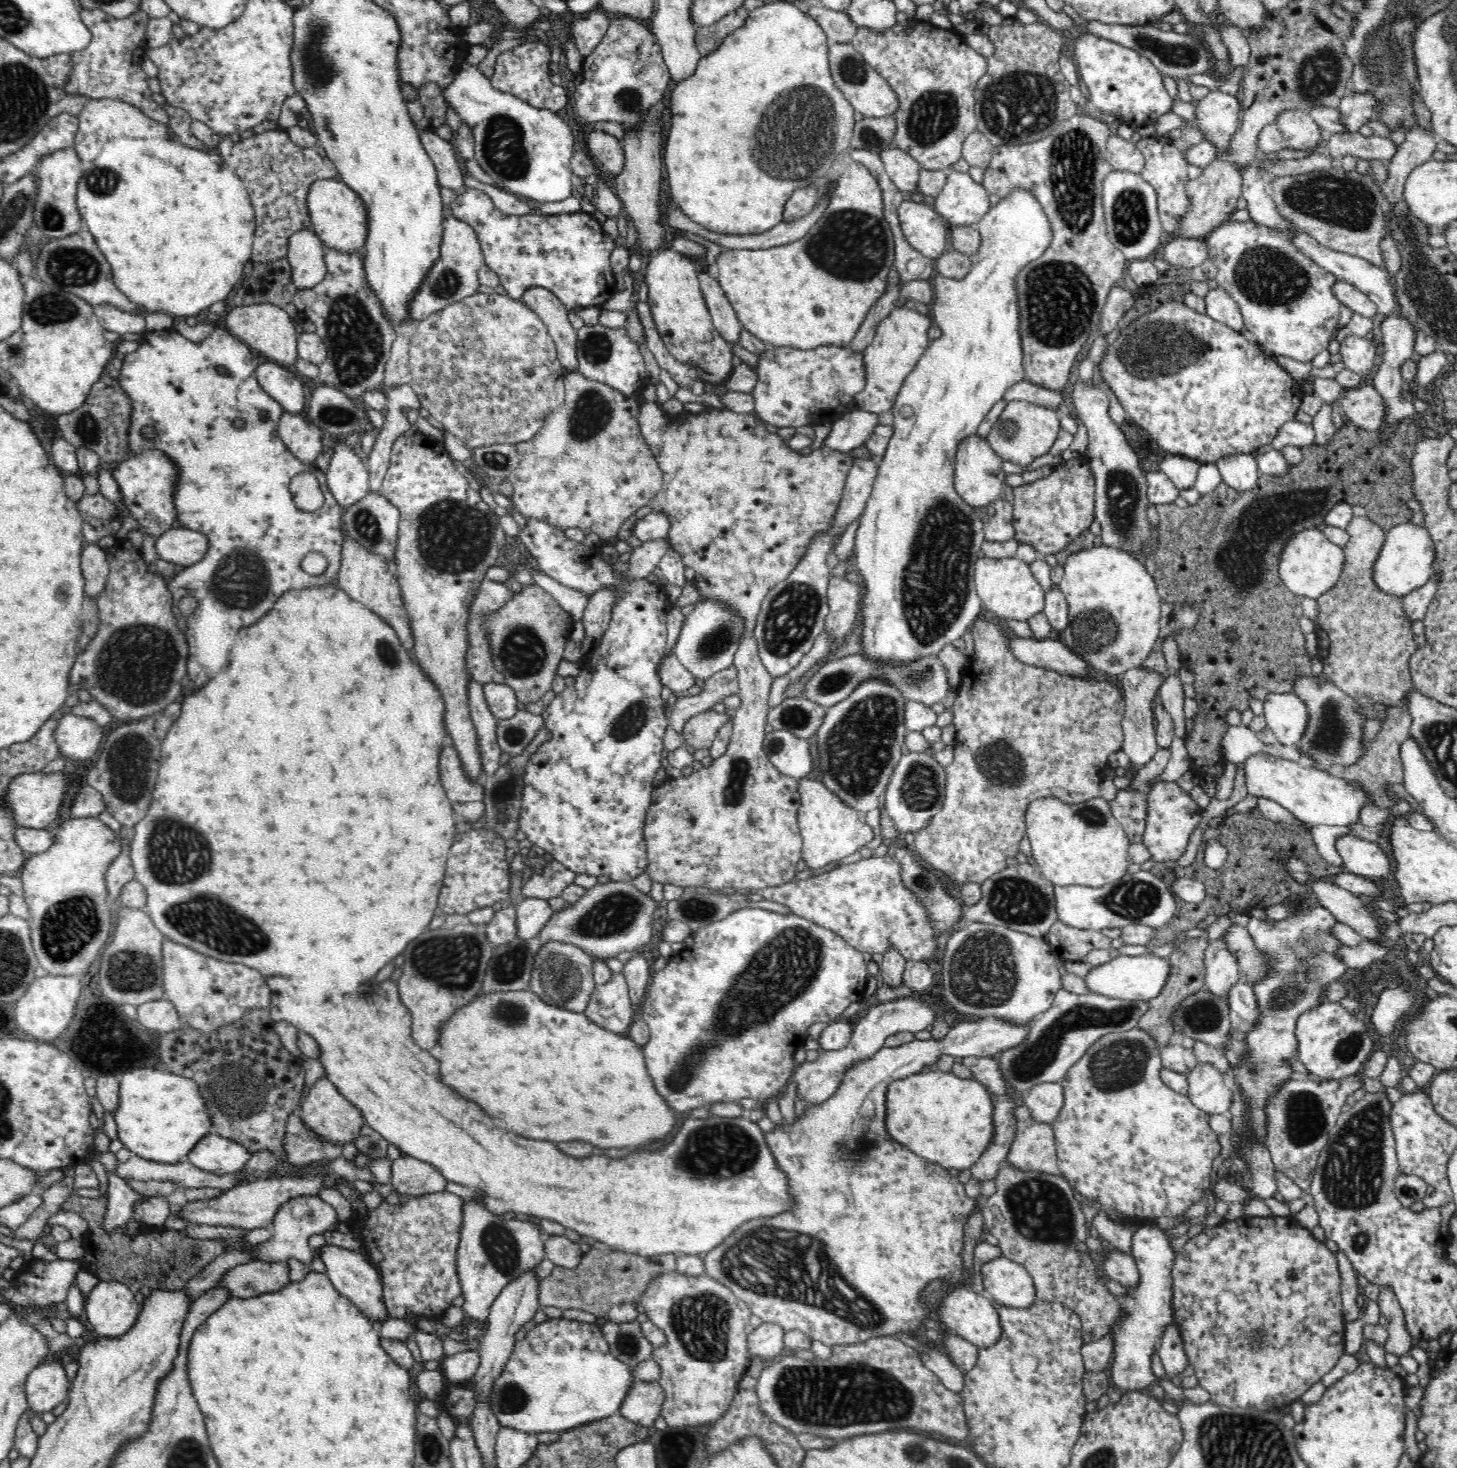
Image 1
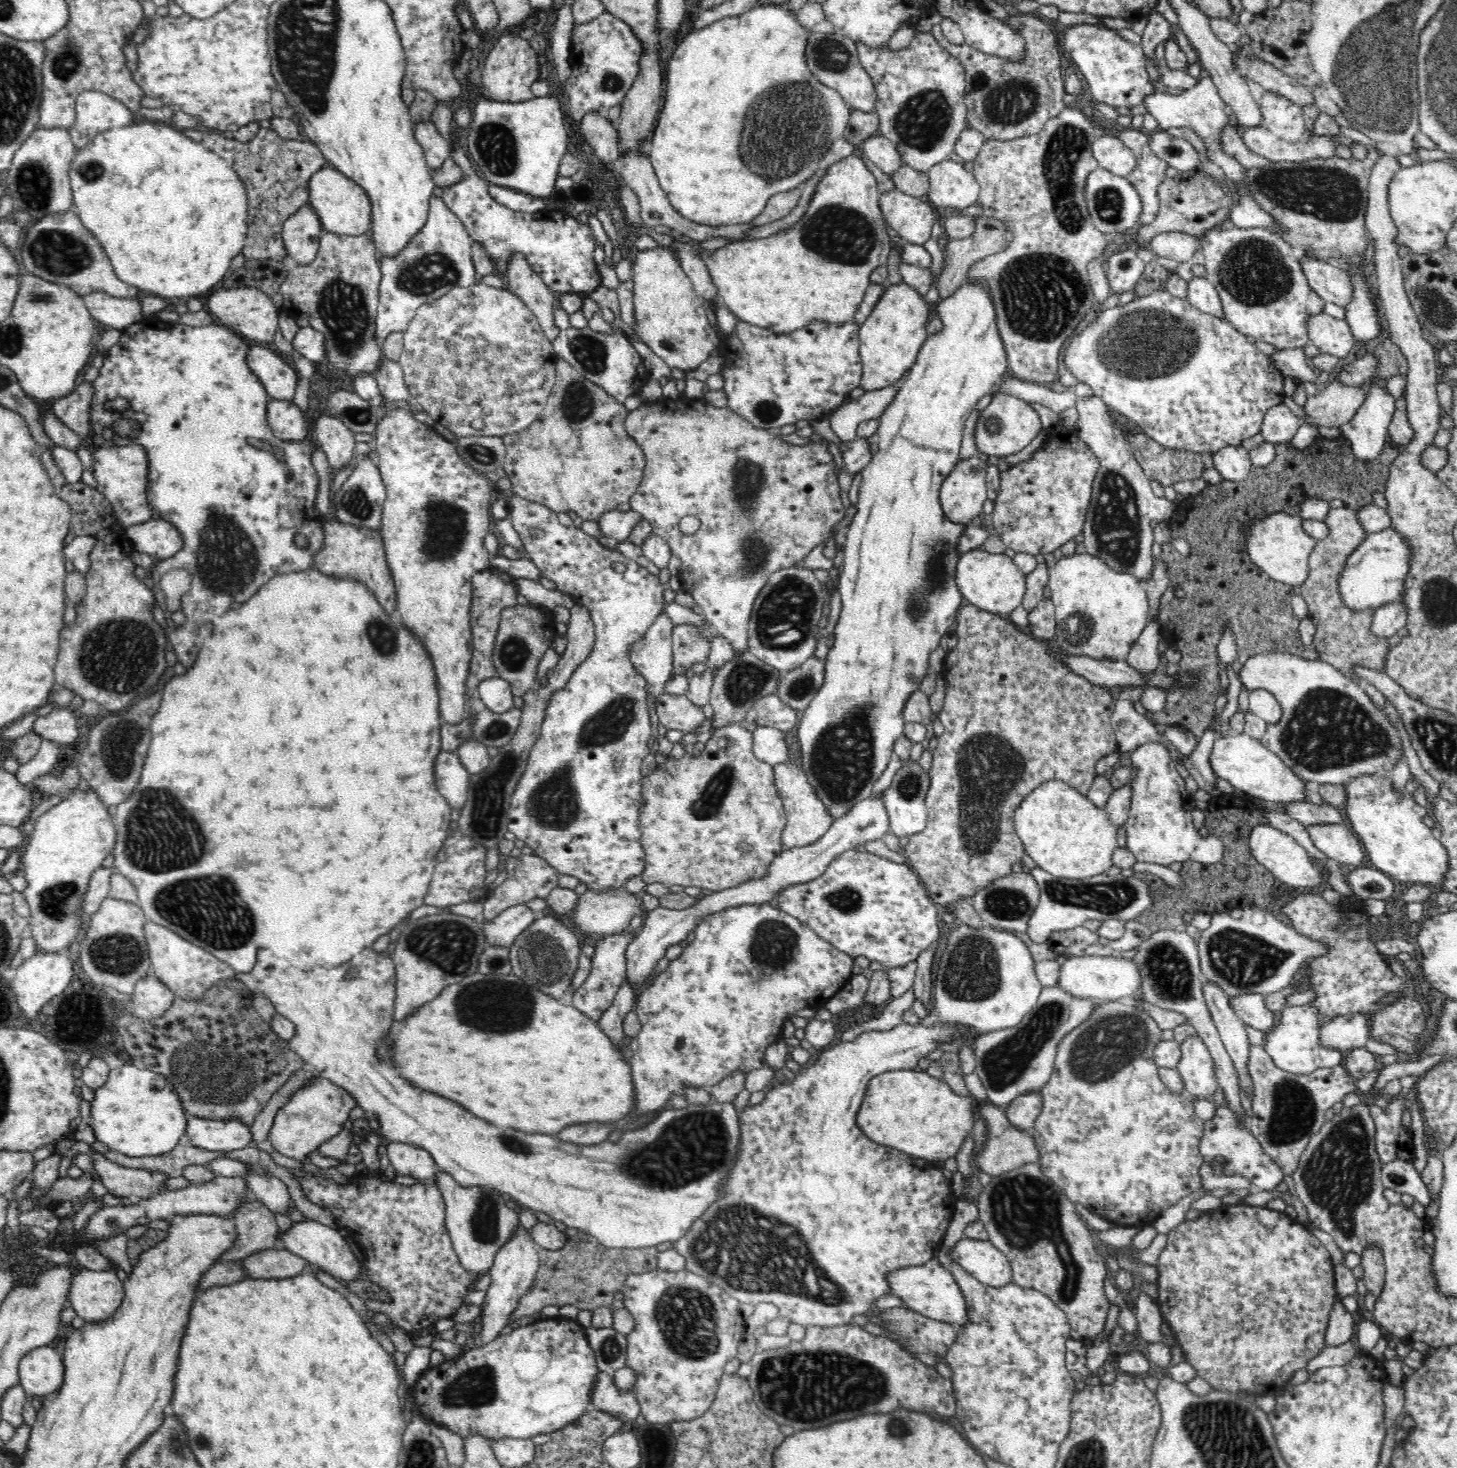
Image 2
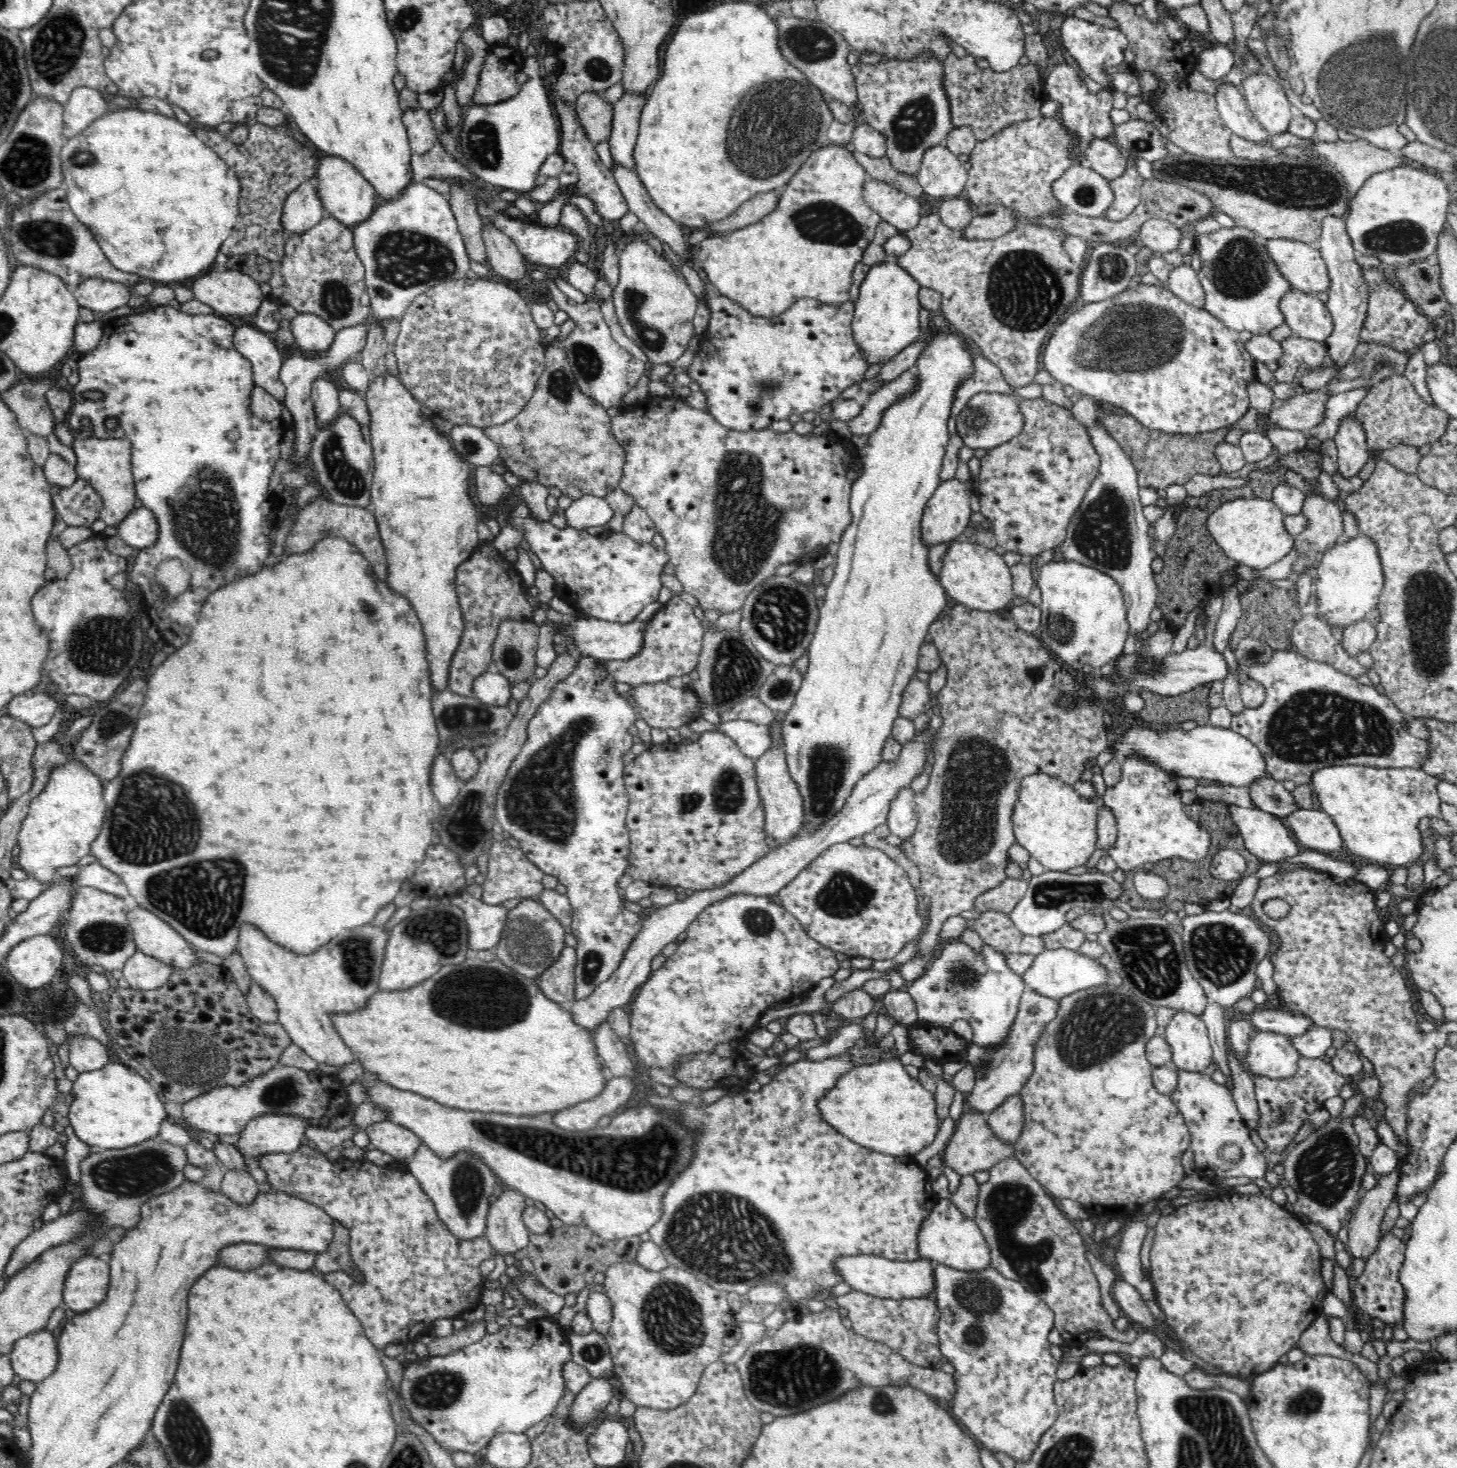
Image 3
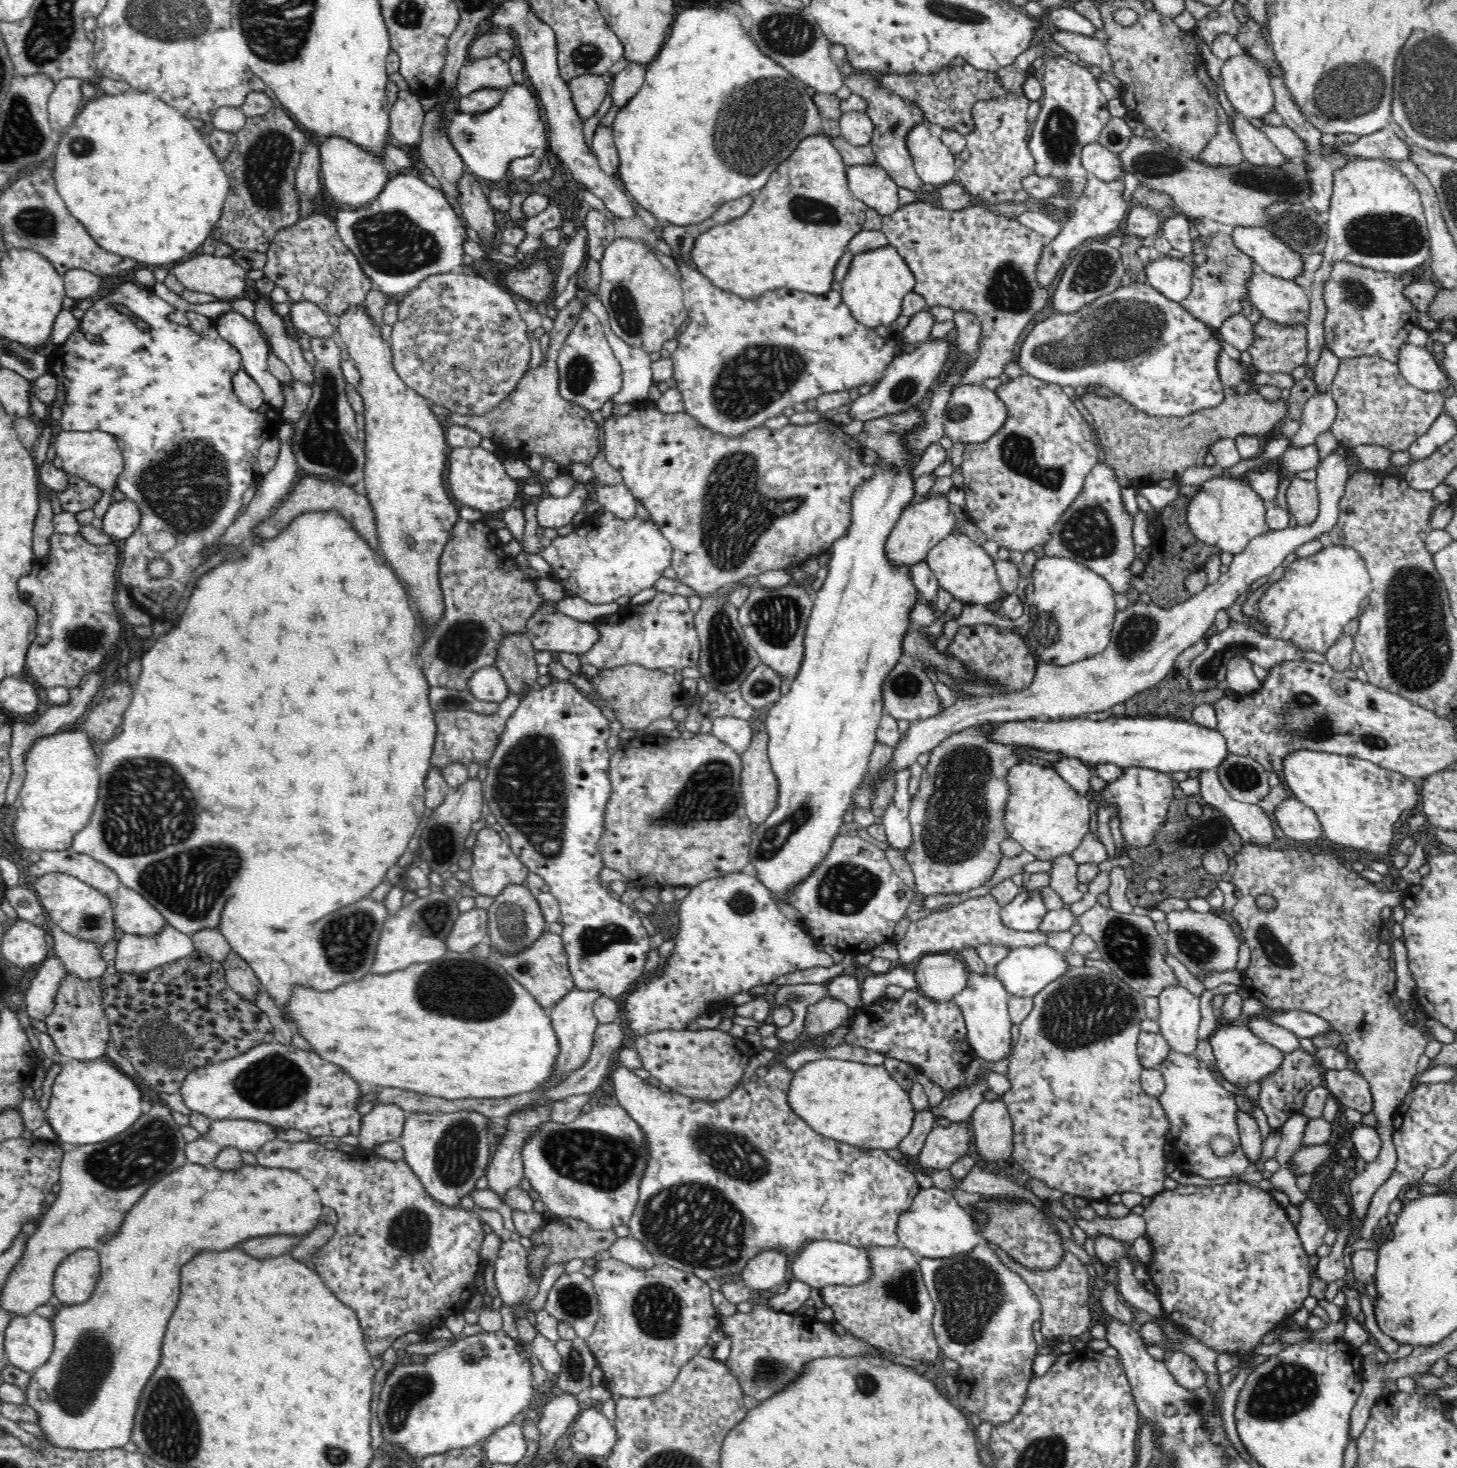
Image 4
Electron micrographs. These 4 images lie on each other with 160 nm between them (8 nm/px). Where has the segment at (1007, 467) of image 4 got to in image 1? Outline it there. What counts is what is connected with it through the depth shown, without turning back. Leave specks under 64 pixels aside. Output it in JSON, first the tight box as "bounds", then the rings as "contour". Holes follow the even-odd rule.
{"bounds":[1014,462,1094,555],"contour":[[[1064,462],[1048,478],[1014,490],[1015,540],[1030,544],[1039,554],[1056,555],[1069,546],[1082,532],[1089,529],[1094,514],[1093,469],[1086,462]]]}

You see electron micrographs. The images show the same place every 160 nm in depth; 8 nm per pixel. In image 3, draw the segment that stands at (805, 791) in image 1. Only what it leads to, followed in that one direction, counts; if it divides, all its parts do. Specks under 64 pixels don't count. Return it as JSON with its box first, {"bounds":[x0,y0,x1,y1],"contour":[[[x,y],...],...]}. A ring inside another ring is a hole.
{"bounds":[755,748,802,842],"contour":[[[774,748],[755,761],[755,790],[764,815],[763,826],[767,836],[777,838],[780,842],[792,842],[798,838],[798,824],[802,824],[802,804],[798,804],[798,792],[794,792],[794,779],[786,776],[786,760],[782,760],[782,750]]]}

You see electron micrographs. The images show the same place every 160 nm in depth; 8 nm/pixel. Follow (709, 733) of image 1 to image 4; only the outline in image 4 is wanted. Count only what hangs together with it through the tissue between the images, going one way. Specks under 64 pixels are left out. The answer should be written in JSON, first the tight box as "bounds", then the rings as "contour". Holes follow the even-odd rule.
{"bounds":[592,664,690,731],"contour":[[[622,664],[616,668],[601,670],[604,672],[600,672],[598,678],[592,678],[592,684],[602,694],[602,698],[610,702],[624,729],[648,731],[647,728],[653,720],[668,718],[676,706],[685,707],[688,703],[690,695],[685,692],[683,683],[679,683],[662,670],[648,669],[638,664]]]}

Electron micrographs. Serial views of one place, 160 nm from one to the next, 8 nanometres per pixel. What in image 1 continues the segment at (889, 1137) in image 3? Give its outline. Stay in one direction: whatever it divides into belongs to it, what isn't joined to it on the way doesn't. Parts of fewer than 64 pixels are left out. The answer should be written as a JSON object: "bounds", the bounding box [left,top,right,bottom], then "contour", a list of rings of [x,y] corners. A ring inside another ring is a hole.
{"bounds":[883,1070,994,1169],"contour":[[[924,1070],[891,1082],[883,1094],[883,1104],[886,1105],[883,1113],[886,1134],[914,1155],[947,1169],[972,1168],[994,1138],[994,1104],[990,1092],[976,1080],[959,1078],[951,1071]]]}

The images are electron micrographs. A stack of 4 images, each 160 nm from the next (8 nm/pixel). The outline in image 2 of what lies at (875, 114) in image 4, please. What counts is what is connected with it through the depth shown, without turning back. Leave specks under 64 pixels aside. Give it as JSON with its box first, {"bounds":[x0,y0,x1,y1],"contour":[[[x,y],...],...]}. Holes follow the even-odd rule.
{"bounds":[856,31,968,173],"contour":[[[930,31],[916,33],[908,47],[901,50],[891,50],[888,44],[882,48],[856,45],[859,64],[875,88],[879,134],[894,144],[903,164],[926,173],[932,165],[953,156],[956,140],[968,128],[962,64],[944,51]]]}

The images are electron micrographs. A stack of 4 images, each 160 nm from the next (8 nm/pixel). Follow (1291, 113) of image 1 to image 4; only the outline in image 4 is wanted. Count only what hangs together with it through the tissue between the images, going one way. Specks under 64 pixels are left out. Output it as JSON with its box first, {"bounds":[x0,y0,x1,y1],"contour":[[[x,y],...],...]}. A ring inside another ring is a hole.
{"bounds":[1220,54,1274,120],"contour":[[[1240,54],[1227,59],[1220,77],[1230,104],[1244,117],[1263,120],[1274,108],[1274,92],[1263,64]]]}

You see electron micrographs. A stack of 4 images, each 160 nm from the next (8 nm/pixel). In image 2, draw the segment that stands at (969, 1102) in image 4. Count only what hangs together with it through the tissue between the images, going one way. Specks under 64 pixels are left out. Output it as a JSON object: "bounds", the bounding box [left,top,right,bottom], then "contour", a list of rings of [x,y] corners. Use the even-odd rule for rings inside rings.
{"bounds":[972,987,1098,1109],"contour":[[[1043,987],[1038,1002],[1020,1024],[976,1036],[972,1044],[976,1062],[974,1073],[985,1089],[982,1095],[996,1107],[1004,1109],[1017,1096],[1042,1089],[1054,1070],[1056,1045],[1060,1038],[1079,1028],[1098,1003],[1096,1000],[1074,998],[1058,987]]]}

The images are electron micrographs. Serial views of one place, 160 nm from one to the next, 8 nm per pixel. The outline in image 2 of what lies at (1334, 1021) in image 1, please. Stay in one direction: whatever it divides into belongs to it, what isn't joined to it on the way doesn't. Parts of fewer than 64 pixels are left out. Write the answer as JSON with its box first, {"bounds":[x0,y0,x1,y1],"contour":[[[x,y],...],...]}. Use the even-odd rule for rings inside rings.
{"bounds":[1263,1005,1346,1075],"contour":[[[1310,1005],[1285,1007],[1278,1016],[1279,1023],[1267,1031],[1263,1044],[1264,1051],[1276,1067],[1284,1072],[1302,1075],[1315,1072],[1316,1068],[1342,1065],[1346,1053],[1339,1052],[1336,1048],[1325,1048],[1321,1044],[1320,1030],[1325,1020]]]}

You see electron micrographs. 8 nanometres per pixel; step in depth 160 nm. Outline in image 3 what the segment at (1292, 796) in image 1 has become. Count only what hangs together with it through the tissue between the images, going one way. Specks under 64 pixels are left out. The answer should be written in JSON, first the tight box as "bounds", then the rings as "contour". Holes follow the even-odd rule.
{"bounds":[1116,724,1270,786],"contour":[[[1212,724],[1198,725],[1196,728],[1182,730],[1164,730],[1160,734],[1154,728],[1140,728],[1132,726],[1126,730],[1124,738],[1120,738],[1116,746],[1116,754],[1142,758],[1151,766],[1162,767],[1162,770],[1174,772],[1178,776],[1192,776],[1192,778],[1207,778],[1214,782],[1232,784],[1232,786],[1250,786],[1256,778],[1268,778],[1270,773],[1263,766],[1258,747],[1248,739],[1243,738],[1230,728],[1220,728]]]}

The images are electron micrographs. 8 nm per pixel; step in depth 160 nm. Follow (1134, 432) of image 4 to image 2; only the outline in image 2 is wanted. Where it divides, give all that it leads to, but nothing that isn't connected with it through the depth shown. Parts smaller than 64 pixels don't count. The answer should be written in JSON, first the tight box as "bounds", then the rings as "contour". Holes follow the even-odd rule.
{"bounds":[1126,380,1367,486],"contour":[[[1331,380],[1326,388],[1312,398],[1306,398],[1304,410],[1308,412],[1310,425],[1341,427],[1354,418],[1358,406],[1367,396],[1366,387],[1344,385]],[[1146,433],[1126,435],[1133,455],[1151,481],[1170,486],[1182,480],[1200,478],[1205,468],[1212,468],[1212,452],[1190,452],[1176,448],[1166,448],[1158,444]]]}

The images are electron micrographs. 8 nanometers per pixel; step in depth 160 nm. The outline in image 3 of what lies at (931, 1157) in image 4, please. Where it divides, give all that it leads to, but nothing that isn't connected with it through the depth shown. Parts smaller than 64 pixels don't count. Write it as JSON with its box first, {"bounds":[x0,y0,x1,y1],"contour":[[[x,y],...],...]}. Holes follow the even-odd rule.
{"bounds":[941,1111,1015,1176],"contour":[[[978,1111],[963,1112],[959,1121],[955,1123],[955,1131],[941,1155],[943,1164],[953,1168],[961,1176],[976,1175],[982,1170],[989,1171],[1000,1160],[1014,1157],[1015,1144],[1003,1145],[1002,1142],[998,1142],[998,1138],[991,1134],[990,1127],[986,1124],[985,1114]]]}

